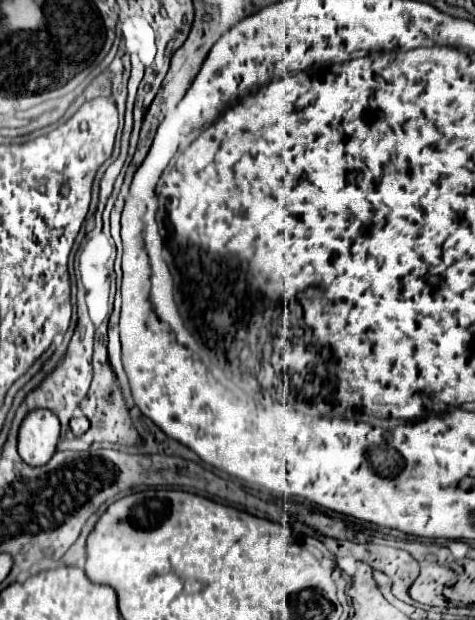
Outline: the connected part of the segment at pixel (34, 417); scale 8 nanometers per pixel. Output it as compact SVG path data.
M33 409L19 427L19 455L29 465L45 465L59 441L59 419L49 409Z

